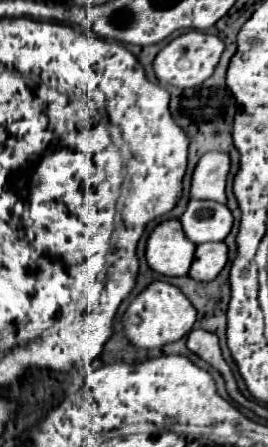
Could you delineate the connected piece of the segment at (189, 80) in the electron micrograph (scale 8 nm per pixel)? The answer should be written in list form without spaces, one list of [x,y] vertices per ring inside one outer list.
[[[188,31],[188,33],[182,33],[180,37],[172,39],[156,55],[156,59],[152,63],[154,75],[156,75],[156,79],[162,85],[172,85],[172,87],[180,87],[180,89],[184,89],[184,87],[196,87],[196,85],[204,83],[212,75],[212,71],[214,71],[214,67],[216,67],[216,63],[220,59],[220,55],[222,55],[222,51],[224,51],[224,43],[216,35],[212,35],[212,33],[206,33],[206,31]]]

